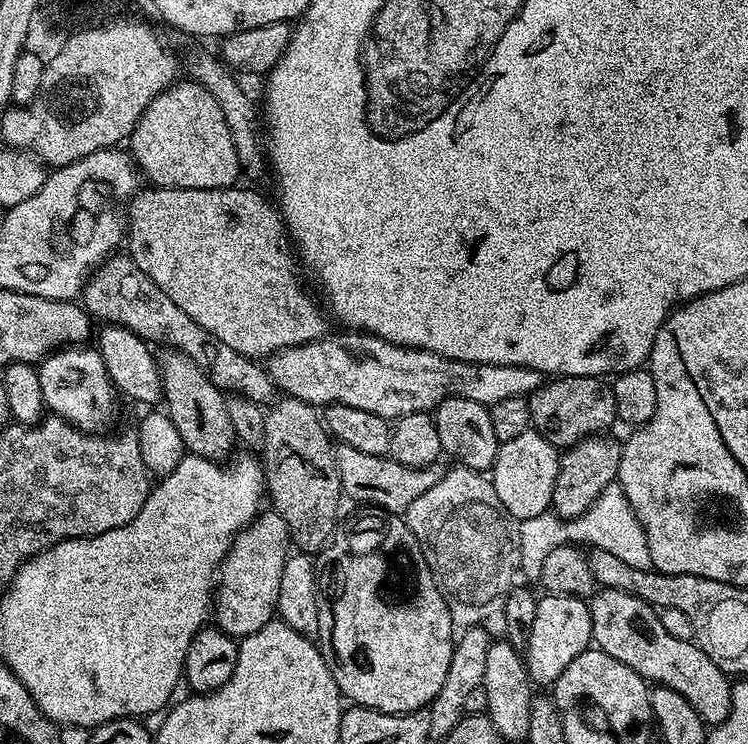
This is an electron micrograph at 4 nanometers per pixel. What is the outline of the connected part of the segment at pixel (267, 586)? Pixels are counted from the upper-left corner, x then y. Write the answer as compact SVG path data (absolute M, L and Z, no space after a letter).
M264 510L236 537L218 573L218 599L214 604L214 620L228 636L243 638L262 630L277 615L278 586L282 582L282 566L290 555L290 531L286 518L275 510Z

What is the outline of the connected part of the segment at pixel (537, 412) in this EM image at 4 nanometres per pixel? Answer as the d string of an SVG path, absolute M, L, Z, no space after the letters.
M561 376L541 383L527 397L531 427L542 433L556 449L571 448L587 436L599 436L617 423L612 385L598 376Z

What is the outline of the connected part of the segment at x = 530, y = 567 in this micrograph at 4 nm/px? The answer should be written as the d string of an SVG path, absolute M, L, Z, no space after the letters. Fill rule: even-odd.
M619 483L606 486L606 490L592 503L590 510L580 516L565 518L549 510L534 518L520 521L520 572L523 579L525 576L526 579L532 580L528 582L539 581L542 566L545 565L550 550L558 550L558 546L563 544L598 546L602 550L610 550L610 554L622 558L622 562L627 562L634 570L652 568L647 534Z

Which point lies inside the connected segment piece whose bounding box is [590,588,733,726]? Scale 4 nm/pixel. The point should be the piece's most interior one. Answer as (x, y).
(626, 627)

